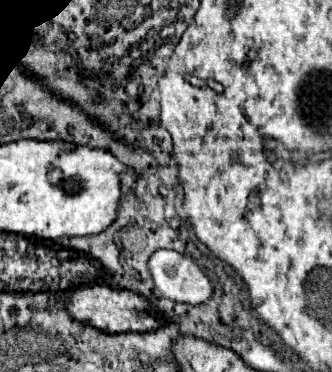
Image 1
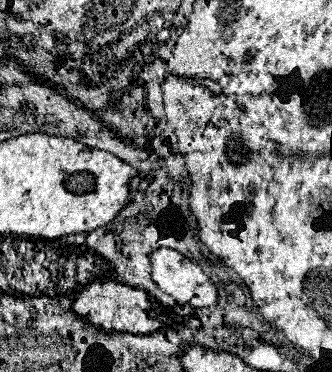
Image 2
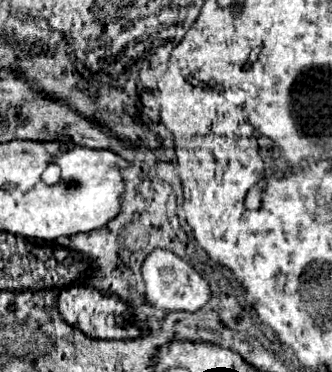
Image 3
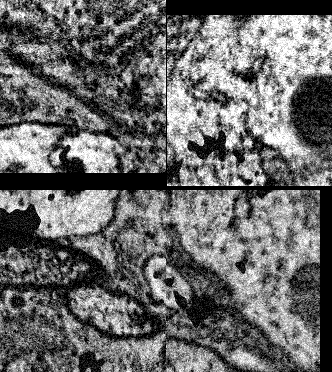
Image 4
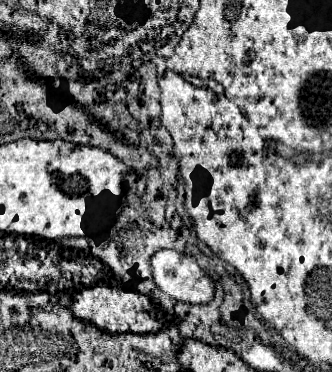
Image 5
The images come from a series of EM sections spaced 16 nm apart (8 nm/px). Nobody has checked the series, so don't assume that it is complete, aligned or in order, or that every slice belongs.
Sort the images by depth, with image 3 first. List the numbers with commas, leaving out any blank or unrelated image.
3, 4, 1, 5, 2

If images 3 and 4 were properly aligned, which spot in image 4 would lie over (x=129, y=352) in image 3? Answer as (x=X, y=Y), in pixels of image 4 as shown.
(x=145, y=347)

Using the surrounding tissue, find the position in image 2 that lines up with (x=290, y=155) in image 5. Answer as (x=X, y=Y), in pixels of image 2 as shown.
(x=285, y=155)

